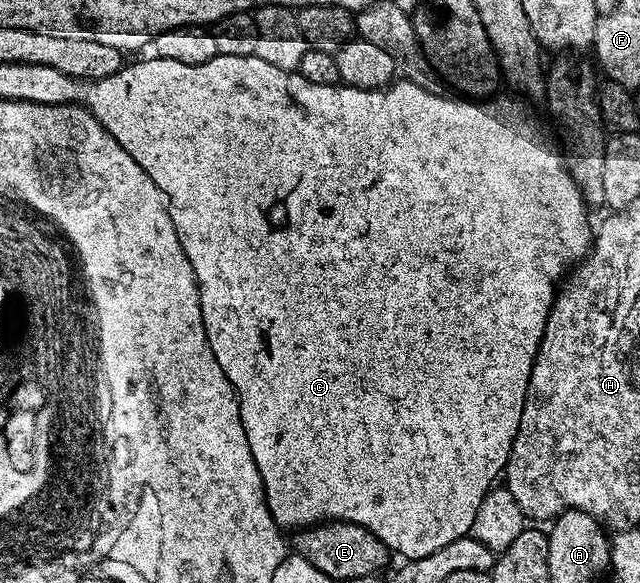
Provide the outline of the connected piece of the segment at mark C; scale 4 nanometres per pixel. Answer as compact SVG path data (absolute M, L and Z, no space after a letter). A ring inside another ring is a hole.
M219 55L209 59L209 63L196 65L177 63L177 59L156 57L138 60L132 65L131 62L124 64L122 69L118 69L105 79L88 84L84 88L87 90L84 91L82 100L86 108L95 114L101 127L105 127L105 131L109 131L109 135L113 135L113 139L117 139L117 143L121 143L121 147L125 147L125 151L129 151L129 155L137 159L137 167L141 167L141 171L145 171L145 175L149 175L153 183L157 183L159 190L167 197L167 210L173 219L177 239L181 239L181 247L197 279L201 315L205 319L205 335L209 335L209 347L213 347L213 355L217 355L217 359L223 362L225 375L229 383L233 383L239 396L239 418L245 427L245 439L249 443L249 451L253 451L257 471L261 473L263 494L275 524L284 530L299 531L304 527L325 521L357 523L373 531L373 535L377 535L377 539L381 539L381 543L385 543L392 554L400 553L403 559L433 555L433 551L441 551L441 547L468 536L472 532L474 519L477 517L482 501L486 499L487 494L507 468L511 444L519 434L525 391L543 338L547 316L550 315L551 305L555 302L557 286L564 280L569 267L582 262L593 244L593 221L591 225L590 219L587 218L589 206L583 200L577 183L573 183L569 175L564 154L556 146L555 150L543 138L538 123L530 121L526 111L521 106L515 105L511 97L496 96L495 105L480 103L475 99L454 101L451 97L442 97L441 94L435 93L434 88L426 89L406 79L396 79L381 89L355 89L351 85L342 83L338 85L309 83L309 79L296 76L292 70L273 67L273 63L265 63L265 59L257 56Z

